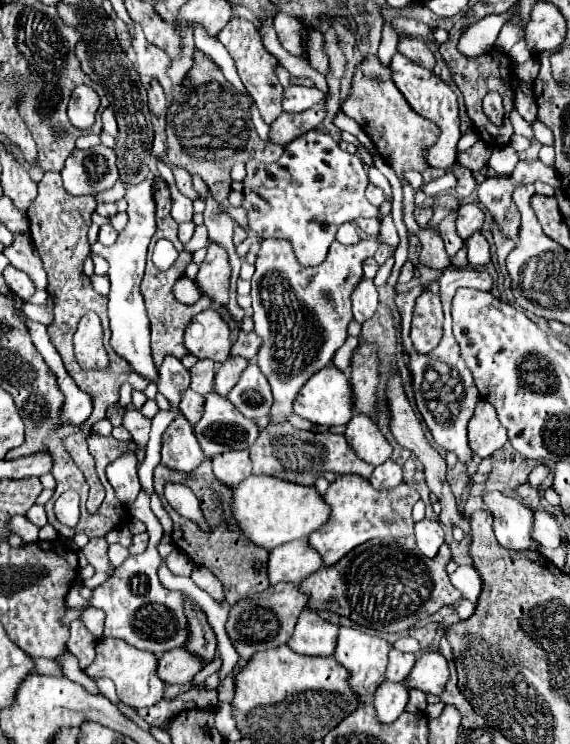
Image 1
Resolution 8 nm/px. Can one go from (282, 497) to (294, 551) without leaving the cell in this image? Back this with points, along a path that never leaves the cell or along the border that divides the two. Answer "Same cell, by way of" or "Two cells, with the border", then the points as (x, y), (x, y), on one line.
Two cells, with the border (270, 551), (274, 550), (277, 546), (281, 546), (281, 544), (286, 544), (292, 541), (297, 541), (298, 539), (304, 537), (309, 537)

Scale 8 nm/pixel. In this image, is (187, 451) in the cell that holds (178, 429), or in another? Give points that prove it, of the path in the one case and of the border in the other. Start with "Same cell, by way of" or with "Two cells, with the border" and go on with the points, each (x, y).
Same cell, by way of (177, 441)

